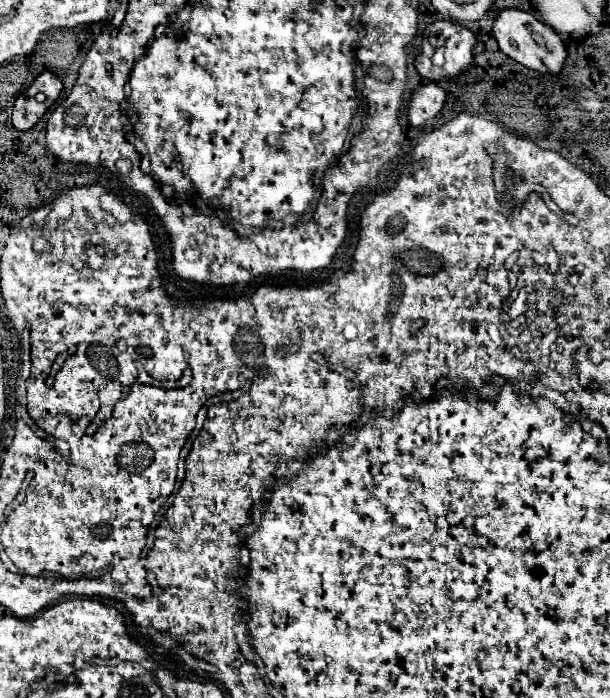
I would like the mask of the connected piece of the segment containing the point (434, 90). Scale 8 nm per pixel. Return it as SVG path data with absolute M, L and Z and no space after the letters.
M436 83L418 87L412 95L410 107L408 107L408 121L414 127L424 125L426 121L434 119L442 107L446 103L446 91L442 87L438 87Z

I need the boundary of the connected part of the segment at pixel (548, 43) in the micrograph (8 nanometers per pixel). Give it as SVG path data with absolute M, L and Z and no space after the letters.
M506 9L498 15L496 23L494 23L494 37L500 45L500 49L514 61L518 61L520 65L528 67L528 69L534 69L538 73L562 73L564 65L566 65L566 59L568 59L568 49L564 45L564 41L558 37L558 33L538 21L532 13L526 13L526 11L518 11L518 9Z

